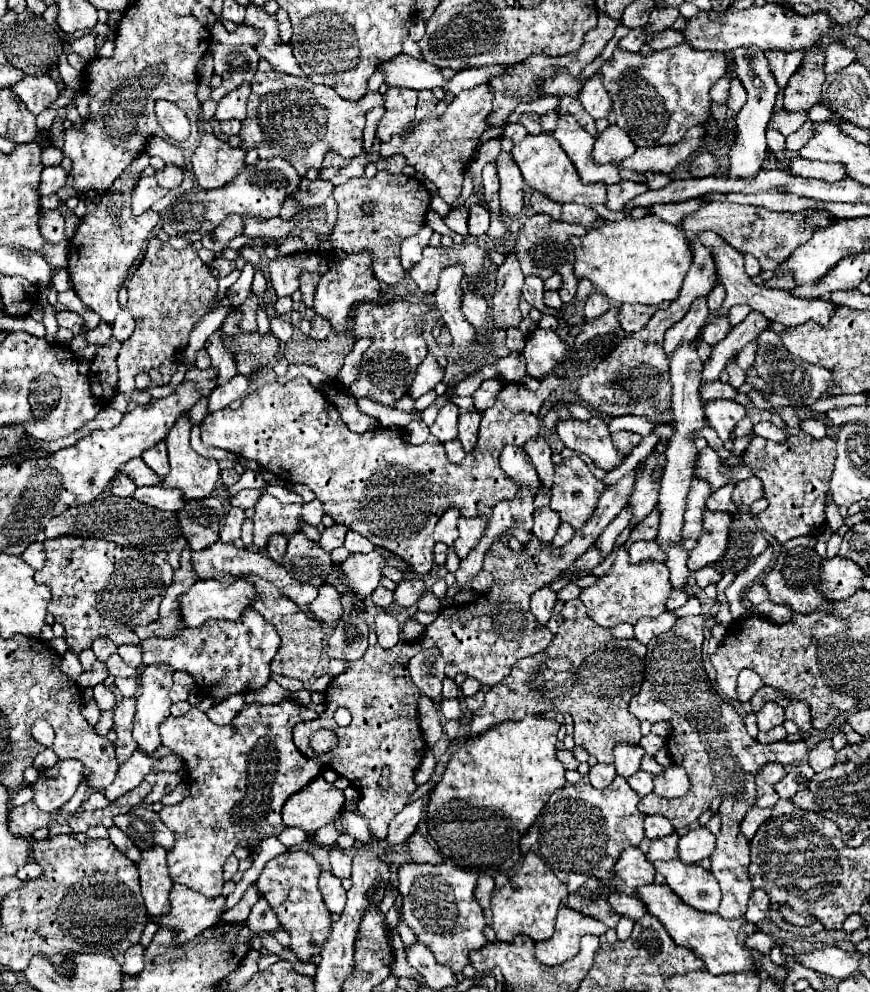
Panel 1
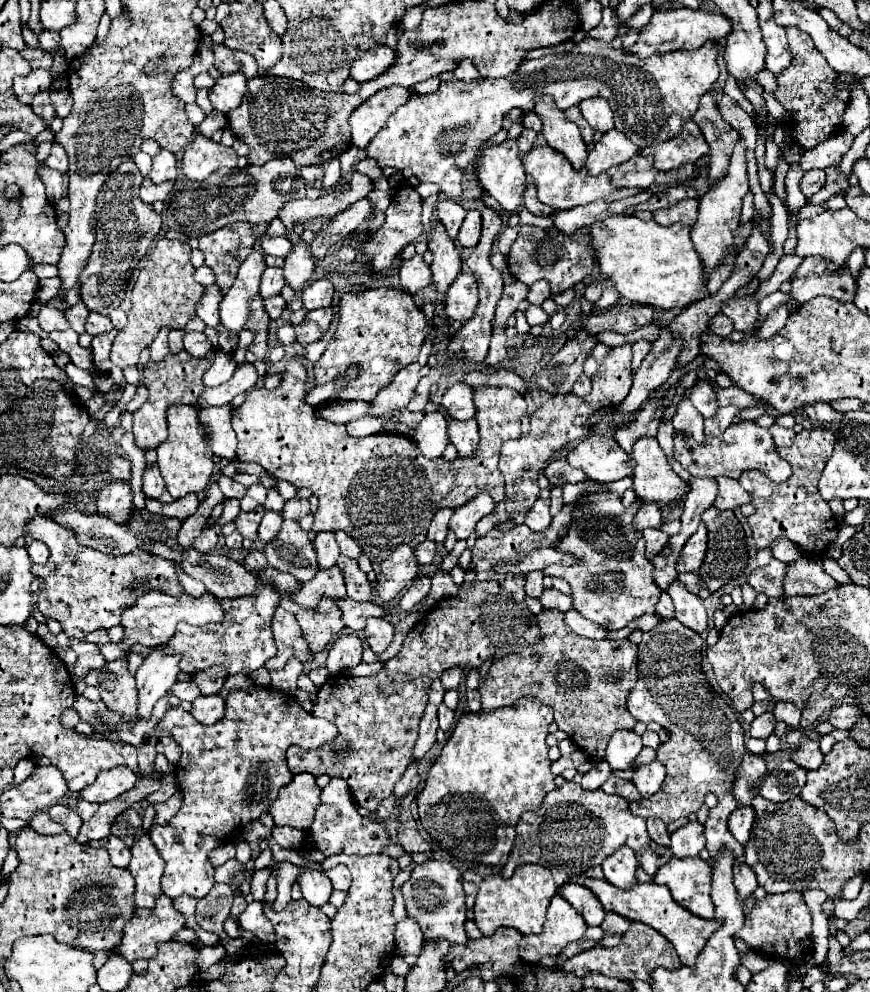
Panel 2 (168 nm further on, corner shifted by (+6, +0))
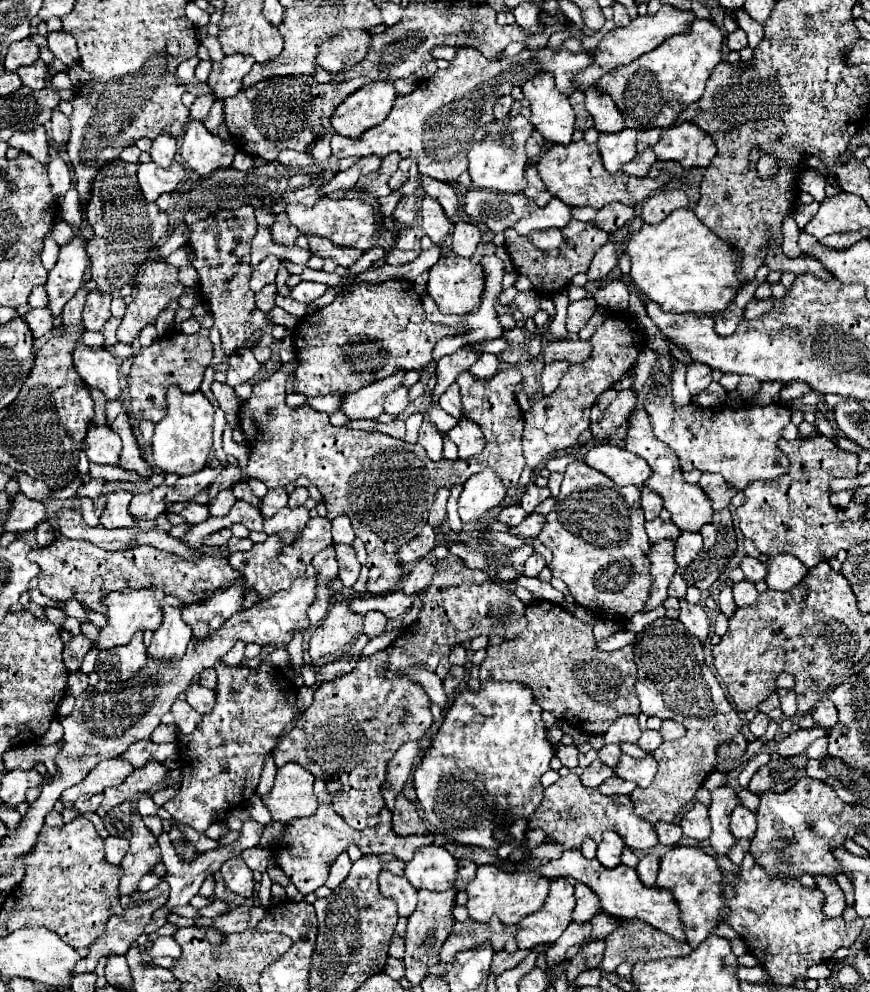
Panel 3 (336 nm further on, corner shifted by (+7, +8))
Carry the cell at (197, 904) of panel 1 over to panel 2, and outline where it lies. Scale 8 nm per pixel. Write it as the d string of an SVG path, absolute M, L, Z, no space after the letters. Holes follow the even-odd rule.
M161 894L153 910L135 910L123 928L123 938L113 954L133 962L157 954L157 944L171 940L183 928L183 916L173 908L172 899Z

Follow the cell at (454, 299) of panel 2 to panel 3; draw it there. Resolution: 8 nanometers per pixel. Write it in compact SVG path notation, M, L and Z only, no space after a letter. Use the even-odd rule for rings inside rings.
M444 254L430 268L428 294L438 304L442 314L468 314L474 306L480 304L480 296L484 290L484 270L476 258L462 258L458 254Z

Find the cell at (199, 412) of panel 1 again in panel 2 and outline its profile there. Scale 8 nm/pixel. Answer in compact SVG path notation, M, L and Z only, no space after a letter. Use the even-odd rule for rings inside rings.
M231 406L199 410L199 420L203 420L211 428L211 440L209 440L211 450L221 458L235 460L237 438L231 428Z

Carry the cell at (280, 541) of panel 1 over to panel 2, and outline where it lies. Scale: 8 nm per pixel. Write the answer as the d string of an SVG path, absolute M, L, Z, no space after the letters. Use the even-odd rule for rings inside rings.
M265 510L265 516L263 516L263 522L259 526L259 540L263 544L271 542L273 536L277 534L277 530L281 528L281 522L283 522L283 516L281 512L273 512L273 510Z

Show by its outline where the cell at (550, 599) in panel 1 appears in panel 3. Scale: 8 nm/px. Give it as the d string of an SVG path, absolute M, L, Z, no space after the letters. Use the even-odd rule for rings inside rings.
M534 552L534 554L526 560L526 564L524 564L524 576L536 578L544 566L546 566L546 560L544 560L538 552Z

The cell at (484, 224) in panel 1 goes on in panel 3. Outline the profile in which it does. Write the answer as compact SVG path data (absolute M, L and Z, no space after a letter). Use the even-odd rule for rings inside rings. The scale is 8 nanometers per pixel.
M458 222L454 224L454 230L452 230L452 250L464 258L472 258L480 238L482 238L482 232L478 224Z

